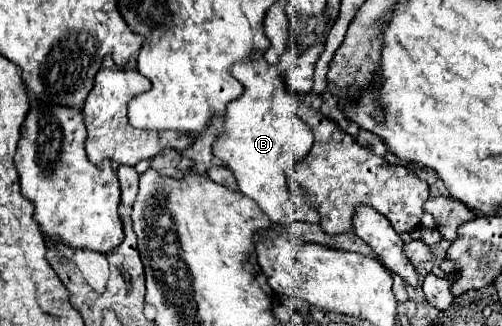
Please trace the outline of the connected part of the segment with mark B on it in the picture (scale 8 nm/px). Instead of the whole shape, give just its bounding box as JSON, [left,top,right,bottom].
[213,41,319,225]

